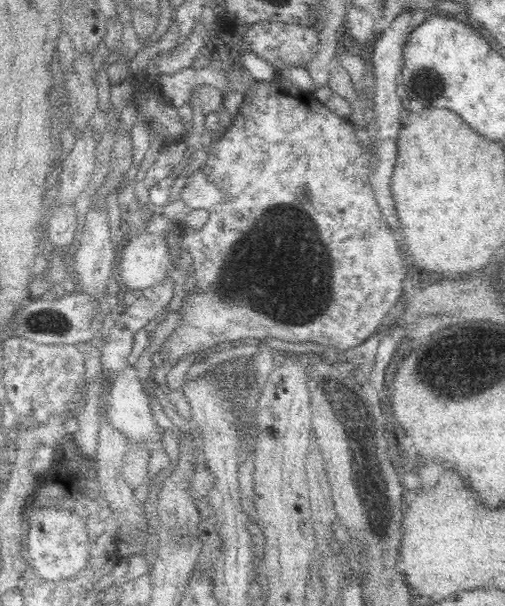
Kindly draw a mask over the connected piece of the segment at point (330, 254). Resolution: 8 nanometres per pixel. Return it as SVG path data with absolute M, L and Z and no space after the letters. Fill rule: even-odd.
M264 21L254 24L245 36L245 41L251 46L250 51L254 51L258 57L266 60L277 74L273 81L253 81L251 83L249 90L244 93L245 100L242 101L241 111L237 116L233 116L233 121L229 123L218 141L214 142L213 149L201 170L208 175L208 180L220 189L222 200L214 207L207 209L210 217L202 229L191 230L186 226L184 230L182 236L184 241L181 241L181 245L186 247L193 257L191 272L196 276L196 291L194 291L194 295L188 295L183 299L182 306L178 311L181 315L180 323L167 339L162 341L163 345L156 356L157 369L168 371L184 355L208 349L223 341L236 342L246 339L246 337L254 337L254 339L262 341L265 341L267 337L274 337L290 343L312 342L346 350L355 348L377 333L384 323L385 315L395 309L398 301L403 297L408 280L406 265L402 261L402 255L398 253L398 241L392 239L390 227L384 225L384 215L380 213L374 189L368 185L371 175L371 151L355 136L353 124L330 112L324 104L316 99L315 92L298 88L281 77L281 71L288 66L306 69L307 63L318 51L318 34L318 27L309 24Z

